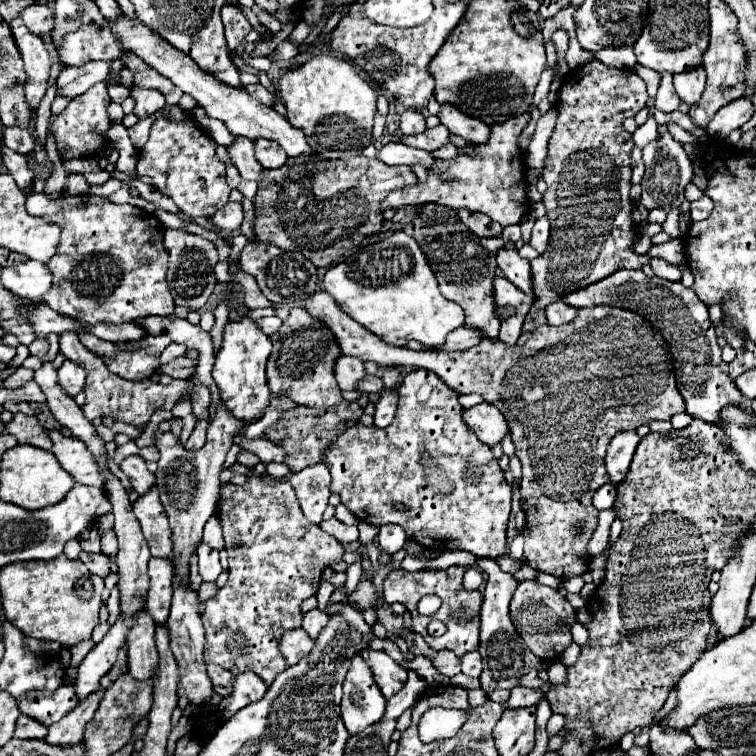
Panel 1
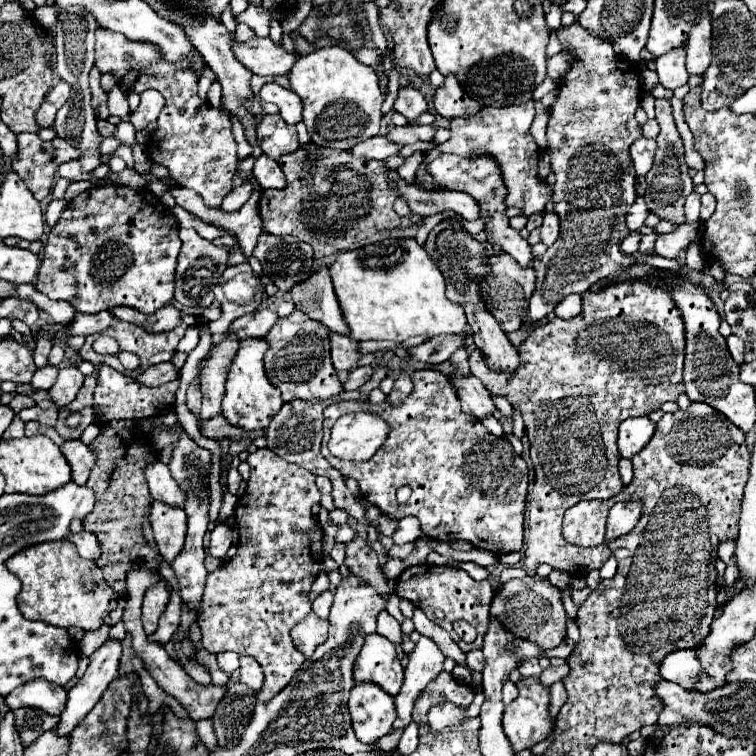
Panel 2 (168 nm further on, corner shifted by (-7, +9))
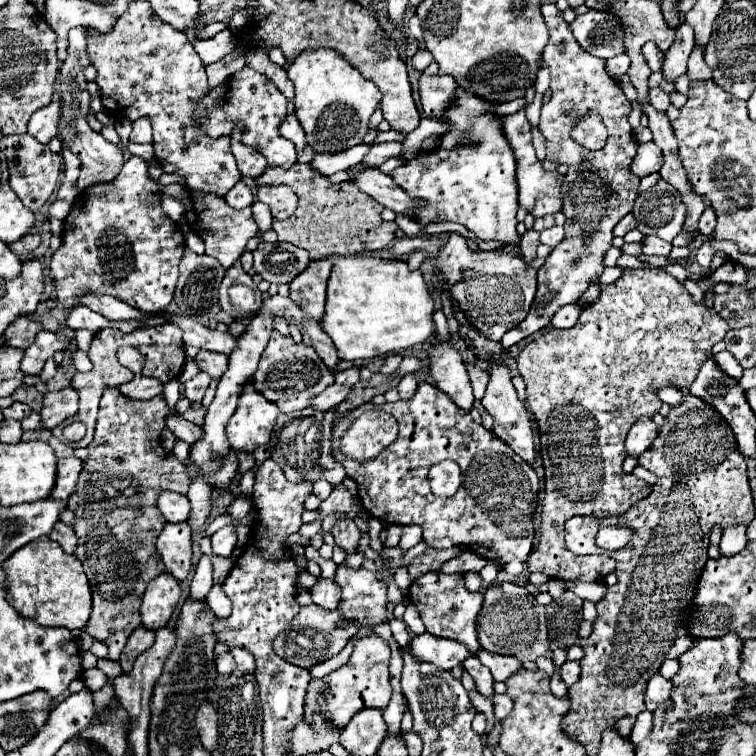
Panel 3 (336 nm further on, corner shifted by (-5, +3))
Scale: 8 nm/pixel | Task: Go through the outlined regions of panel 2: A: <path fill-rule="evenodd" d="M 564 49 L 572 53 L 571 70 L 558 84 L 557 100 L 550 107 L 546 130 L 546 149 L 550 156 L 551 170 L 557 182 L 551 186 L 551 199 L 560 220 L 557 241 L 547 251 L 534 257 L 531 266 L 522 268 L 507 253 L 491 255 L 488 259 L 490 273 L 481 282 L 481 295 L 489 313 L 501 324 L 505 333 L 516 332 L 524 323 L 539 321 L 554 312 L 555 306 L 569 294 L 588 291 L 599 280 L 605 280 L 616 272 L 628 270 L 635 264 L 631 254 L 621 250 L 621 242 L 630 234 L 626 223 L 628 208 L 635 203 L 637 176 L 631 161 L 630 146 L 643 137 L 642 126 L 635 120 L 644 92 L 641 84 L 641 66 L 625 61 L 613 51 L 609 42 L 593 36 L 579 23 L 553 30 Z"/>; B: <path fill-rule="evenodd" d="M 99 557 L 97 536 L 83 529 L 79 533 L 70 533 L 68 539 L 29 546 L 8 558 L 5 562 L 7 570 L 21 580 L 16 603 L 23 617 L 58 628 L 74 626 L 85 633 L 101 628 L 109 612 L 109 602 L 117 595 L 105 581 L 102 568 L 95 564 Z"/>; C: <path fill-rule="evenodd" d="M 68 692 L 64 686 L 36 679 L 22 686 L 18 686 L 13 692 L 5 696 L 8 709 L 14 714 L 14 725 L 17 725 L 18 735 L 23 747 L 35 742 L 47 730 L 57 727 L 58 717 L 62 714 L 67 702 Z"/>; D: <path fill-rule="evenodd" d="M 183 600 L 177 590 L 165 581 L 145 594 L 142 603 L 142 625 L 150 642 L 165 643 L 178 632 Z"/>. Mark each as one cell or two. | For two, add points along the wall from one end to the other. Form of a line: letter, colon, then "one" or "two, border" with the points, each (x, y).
A: two, border (531, 265), (535, 273), (535, 284), (530, 295), (528, 311), (524, 315), (524, 322)
B: two, border (67, 539), (82, 557), (94, 561)
C: two, border (12, 710), (22, 706), (37, 707), (57, 717)
D: two, border (168, 586), (168, 601), (161, 612), (156, 628), (148, 637)

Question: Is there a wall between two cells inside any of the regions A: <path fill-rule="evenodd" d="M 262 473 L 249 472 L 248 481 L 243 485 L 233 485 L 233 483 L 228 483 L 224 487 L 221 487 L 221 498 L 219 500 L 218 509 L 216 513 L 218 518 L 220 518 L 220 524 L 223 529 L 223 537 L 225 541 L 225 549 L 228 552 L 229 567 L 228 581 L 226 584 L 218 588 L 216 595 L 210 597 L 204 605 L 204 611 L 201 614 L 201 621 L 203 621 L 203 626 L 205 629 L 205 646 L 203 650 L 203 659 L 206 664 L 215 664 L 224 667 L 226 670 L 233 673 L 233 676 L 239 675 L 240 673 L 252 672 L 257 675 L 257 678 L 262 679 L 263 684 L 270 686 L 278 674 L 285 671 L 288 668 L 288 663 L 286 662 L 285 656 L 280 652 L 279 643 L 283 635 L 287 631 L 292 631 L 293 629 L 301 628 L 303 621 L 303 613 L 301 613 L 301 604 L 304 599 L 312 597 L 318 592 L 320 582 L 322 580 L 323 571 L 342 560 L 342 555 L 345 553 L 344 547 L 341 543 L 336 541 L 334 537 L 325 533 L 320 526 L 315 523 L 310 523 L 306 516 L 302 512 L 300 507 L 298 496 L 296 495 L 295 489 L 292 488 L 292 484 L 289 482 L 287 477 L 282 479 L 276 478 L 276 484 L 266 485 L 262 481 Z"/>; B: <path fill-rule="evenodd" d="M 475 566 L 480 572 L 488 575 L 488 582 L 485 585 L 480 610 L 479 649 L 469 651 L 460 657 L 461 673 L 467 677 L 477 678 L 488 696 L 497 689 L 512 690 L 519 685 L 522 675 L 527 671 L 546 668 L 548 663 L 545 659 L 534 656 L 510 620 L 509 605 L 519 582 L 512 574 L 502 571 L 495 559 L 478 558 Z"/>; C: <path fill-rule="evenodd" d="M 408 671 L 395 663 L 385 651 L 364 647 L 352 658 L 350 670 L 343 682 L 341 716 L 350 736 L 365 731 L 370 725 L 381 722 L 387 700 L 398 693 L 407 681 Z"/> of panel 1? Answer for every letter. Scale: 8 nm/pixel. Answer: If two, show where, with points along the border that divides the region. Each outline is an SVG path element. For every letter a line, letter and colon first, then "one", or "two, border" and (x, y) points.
A: one
B: two, border (478, 650), (482, 669), (477, 678)
C: two, border (359, 653), (369, 669), (373, 682), (386, 700)

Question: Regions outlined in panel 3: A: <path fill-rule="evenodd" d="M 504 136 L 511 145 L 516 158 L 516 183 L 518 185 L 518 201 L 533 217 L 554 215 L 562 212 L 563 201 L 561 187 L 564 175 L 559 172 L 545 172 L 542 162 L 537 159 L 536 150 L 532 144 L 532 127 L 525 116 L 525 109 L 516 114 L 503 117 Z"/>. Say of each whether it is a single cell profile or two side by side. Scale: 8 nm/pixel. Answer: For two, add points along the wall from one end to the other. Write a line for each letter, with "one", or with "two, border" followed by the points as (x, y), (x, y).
A: one

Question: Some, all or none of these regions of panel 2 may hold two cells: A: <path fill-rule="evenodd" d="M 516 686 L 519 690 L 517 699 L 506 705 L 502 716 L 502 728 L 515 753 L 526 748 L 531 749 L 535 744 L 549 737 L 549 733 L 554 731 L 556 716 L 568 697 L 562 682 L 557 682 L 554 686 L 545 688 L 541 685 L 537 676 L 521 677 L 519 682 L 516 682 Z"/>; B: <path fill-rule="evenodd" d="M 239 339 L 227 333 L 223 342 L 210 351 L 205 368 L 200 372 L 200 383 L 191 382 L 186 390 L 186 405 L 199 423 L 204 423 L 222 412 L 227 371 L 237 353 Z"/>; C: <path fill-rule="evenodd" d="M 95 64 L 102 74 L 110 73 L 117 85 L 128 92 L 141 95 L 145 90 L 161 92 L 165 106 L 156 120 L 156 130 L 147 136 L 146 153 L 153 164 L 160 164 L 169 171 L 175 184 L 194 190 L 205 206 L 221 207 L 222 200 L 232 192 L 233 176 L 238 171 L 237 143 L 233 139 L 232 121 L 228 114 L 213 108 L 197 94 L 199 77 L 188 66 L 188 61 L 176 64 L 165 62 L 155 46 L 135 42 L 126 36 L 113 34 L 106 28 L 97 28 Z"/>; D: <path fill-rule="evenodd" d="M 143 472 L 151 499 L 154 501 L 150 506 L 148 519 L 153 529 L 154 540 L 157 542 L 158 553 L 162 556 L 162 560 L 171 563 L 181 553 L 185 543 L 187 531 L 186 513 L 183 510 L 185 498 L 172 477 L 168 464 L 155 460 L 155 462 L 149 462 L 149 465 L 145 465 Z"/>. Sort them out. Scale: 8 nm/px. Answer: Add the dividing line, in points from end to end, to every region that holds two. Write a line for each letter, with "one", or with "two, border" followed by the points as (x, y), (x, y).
A: two, border (550, 688), (548, 709), (550, 718), (553, 721)
B: two, border (198, 385), (201, 394), (198, 417)
C: one
D: two, border (153, 500), (156, 499), (166, 504), (182, 506)

